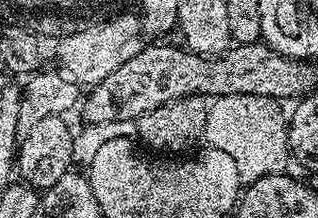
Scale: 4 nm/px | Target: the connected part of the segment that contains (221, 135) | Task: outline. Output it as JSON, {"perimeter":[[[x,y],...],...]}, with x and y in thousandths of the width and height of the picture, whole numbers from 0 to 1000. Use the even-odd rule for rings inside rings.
{"perimeter":[[[682,436],[654,472],[642,638],[651,670],[698,683],[748,757],[758,844],[777,849],[840,803],[877,803],[912,748],[906,573],[899,528],[881,514],[884,477],[836,436]]]}

